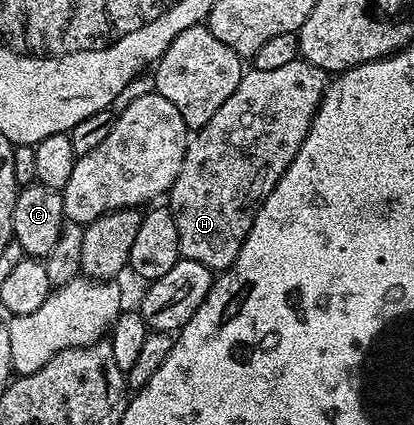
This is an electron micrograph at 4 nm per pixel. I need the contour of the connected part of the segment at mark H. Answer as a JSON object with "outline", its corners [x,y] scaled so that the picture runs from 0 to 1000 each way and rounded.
{"outline":[[[732,136],[698,144],[698,153],[686,153],[671,162],[630,162],[628,167],[614,162],[599,165],[582,181],[572,209],[563,209],[563,219],[553,219],[553,238],[543,238],[543,247],[534,247],[534,256],[524,256],[524,266],[514,266],[514,275],[505,275],[500,292],[478,301],[478,306],[454,325],[452,358],[437,379],[437,407],[428,407],[428,426],[418,426],[418,435],[408,452],[408,485],[418,501],[418,511],[428,520],[432,598],[440,607],[454,609],[457,614],[486,614],[486,624],[495,624],[514,642],[536,642],[563,624],[572,595],[582,595],[582,576],[592,567],[592,558],[611,529],[616,499],[623,496],[628,478],[640,473],[640,464],[650,464],[650,454],[659,454],[669,426],[679,426],[688,398],[698,398],[708,369],[717,369],[717,351],[727,351],[737,322],[751,308],[751,287],[766,266],[771,240],[780,233],[780,221],[790,214],[792,193],[795,176],[787,167],[778,167],[775,160],[742,148]]]}

